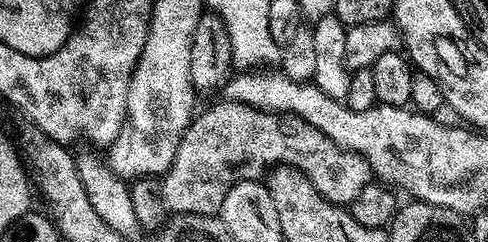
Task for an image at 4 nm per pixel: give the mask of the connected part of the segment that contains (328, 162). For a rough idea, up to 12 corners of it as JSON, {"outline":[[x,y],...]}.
{"outline":[[221,99],[163,175],[170,214],[220,214],[244,161],[346,207],[371,173],[293,113]]}

